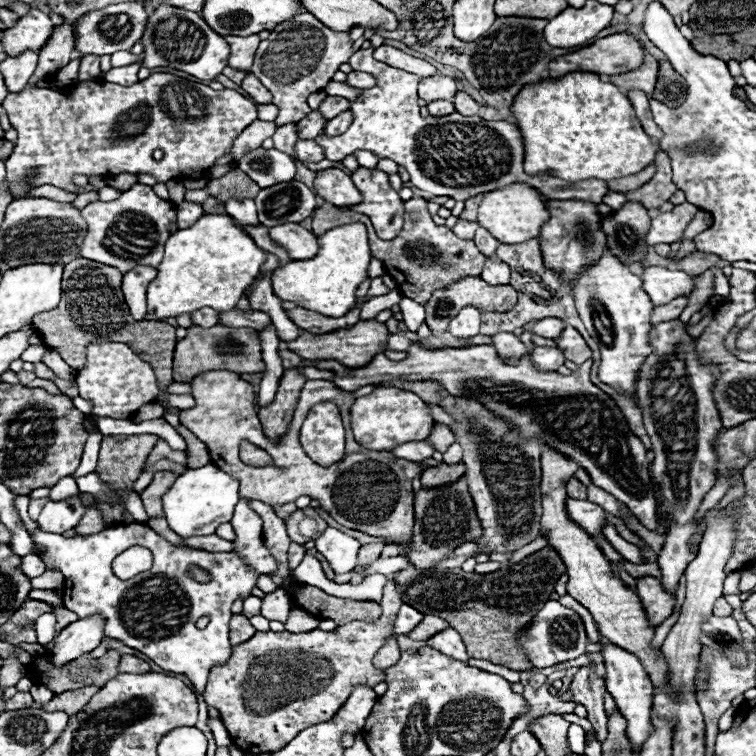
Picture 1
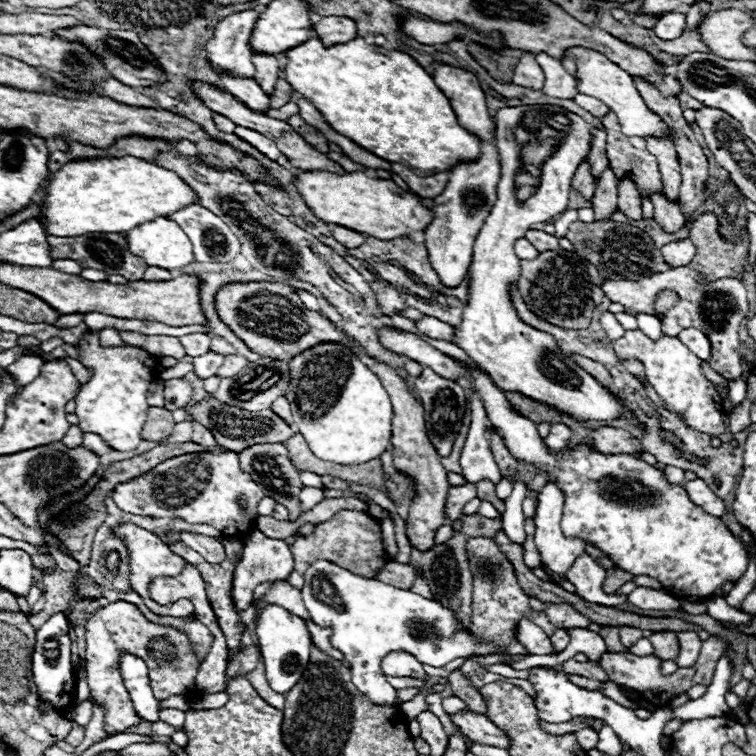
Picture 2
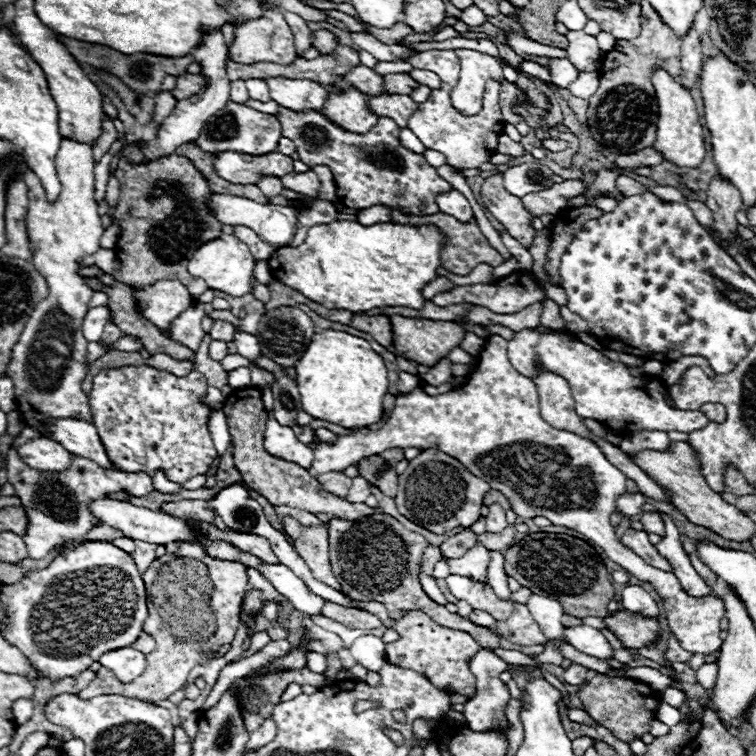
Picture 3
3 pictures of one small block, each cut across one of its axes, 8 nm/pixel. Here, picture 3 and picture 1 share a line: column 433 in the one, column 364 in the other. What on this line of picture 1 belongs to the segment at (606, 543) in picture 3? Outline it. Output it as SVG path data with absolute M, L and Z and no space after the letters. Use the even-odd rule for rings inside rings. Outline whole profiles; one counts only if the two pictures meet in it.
M378 386L372 390L372 394L354 400L350 408L350 424L360 446L368 450L392 450L404 442L420 442L428 438L434 420L428 412L426 402L420 400L414 392Z

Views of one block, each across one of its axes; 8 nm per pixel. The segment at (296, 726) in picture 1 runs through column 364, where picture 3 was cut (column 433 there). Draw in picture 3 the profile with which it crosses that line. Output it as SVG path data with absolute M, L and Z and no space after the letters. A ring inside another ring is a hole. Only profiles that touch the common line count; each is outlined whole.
M412 610L406 616L402 616L396 622L394 630L400 634L400 640L386 644L386 658L390 664L396 664L426 676L436 688L442 688L442 690L450 688L456 694L464 694L468 698L474 696L476 678L468 668L468 660L480 648L472 636L468 636L466 632L442 628L434 624L434 620L430 620L430 616L426 616L420 610Z

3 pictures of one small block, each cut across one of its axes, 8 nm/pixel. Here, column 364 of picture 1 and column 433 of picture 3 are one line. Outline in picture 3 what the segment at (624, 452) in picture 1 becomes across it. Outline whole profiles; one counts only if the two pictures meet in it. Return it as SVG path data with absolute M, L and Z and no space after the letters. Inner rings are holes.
M442 358L438 360L426 374L420 376L420 380L424 384L430 384L430 386L438 386L438 384L444 384L446 380L452 378L452 372L450 372L450 360L448 358Z

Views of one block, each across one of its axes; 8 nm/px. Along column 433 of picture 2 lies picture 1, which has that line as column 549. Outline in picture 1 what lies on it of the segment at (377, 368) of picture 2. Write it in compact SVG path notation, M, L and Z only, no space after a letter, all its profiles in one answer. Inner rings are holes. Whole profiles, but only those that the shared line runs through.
M542 444L542 508L544 510L542 510L542 520L540 520L540 534L546 536L548 546L554 548L566 564L566 572L570 576L568 594L574 596L580 604L584 604L592 612L600 634L608 638L612 644L636 654L644 670L652 678L654 686L660 686L664 684L664 676L668 674L668 668L664 664L662 652L652 652L650 648L654 628L650 628L646 620L638 594L632 592L620 578L612 574L610 562L598 548L598 544L592 540L592 536L584 532L584 528L580 528L568 516L566 482L574 476L578 468L580 466L572 458L550 448L548 444Z

